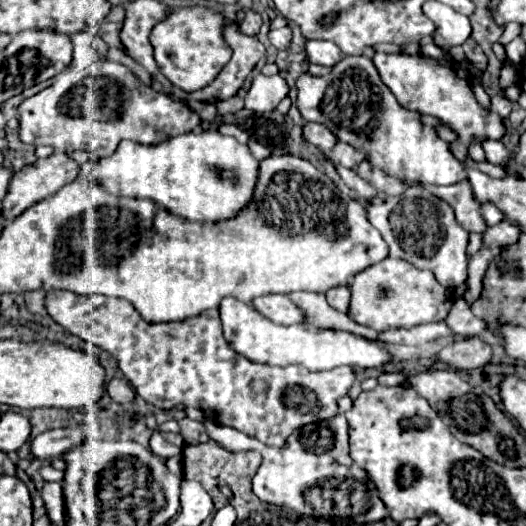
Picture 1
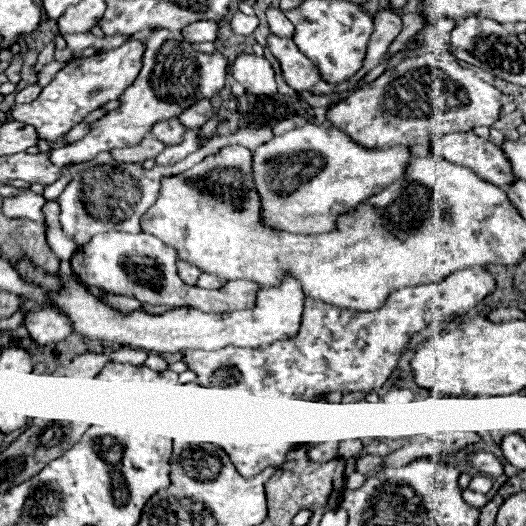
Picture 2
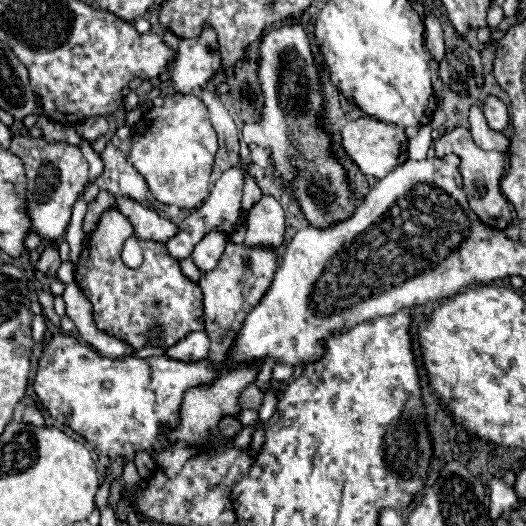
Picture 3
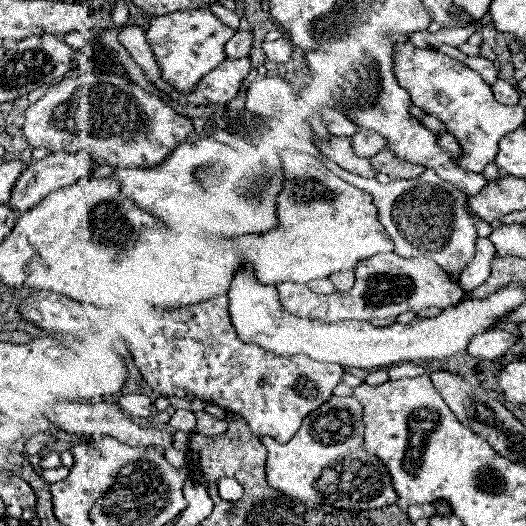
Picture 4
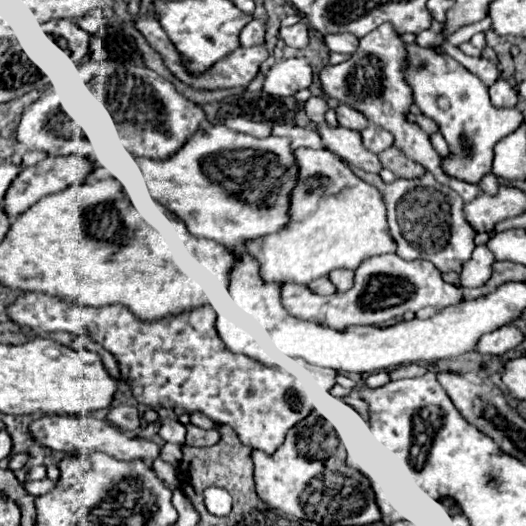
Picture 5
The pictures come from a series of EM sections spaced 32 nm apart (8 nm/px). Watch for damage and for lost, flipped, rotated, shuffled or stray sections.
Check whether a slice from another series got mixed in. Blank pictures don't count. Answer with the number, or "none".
3

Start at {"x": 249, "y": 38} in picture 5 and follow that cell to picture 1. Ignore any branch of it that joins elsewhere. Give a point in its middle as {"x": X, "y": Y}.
{"x": 252, "y": 24}

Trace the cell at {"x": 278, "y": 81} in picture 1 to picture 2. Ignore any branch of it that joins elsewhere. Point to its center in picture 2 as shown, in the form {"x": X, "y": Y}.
{"x": 255, "y": 75}

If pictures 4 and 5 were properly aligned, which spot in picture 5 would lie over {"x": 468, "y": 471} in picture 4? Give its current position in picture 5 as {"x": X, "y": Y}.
{"x": 473, "y": 469}

